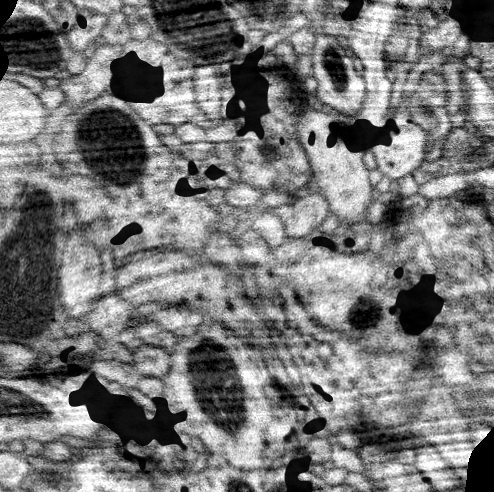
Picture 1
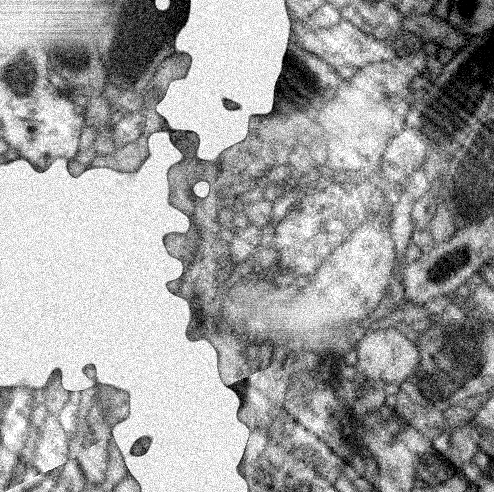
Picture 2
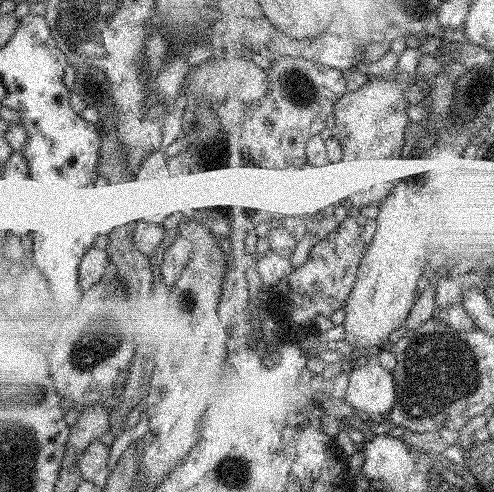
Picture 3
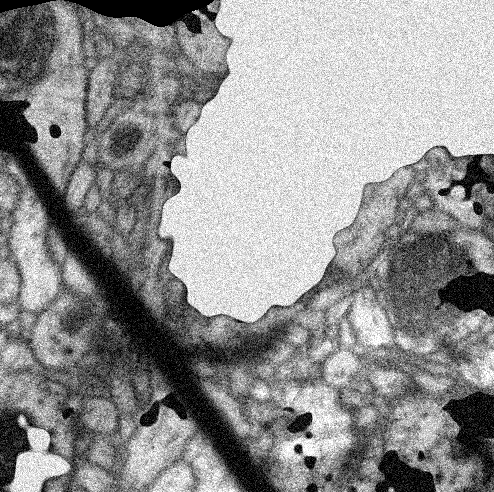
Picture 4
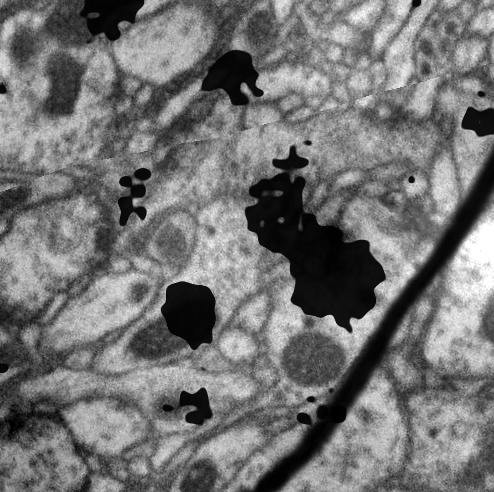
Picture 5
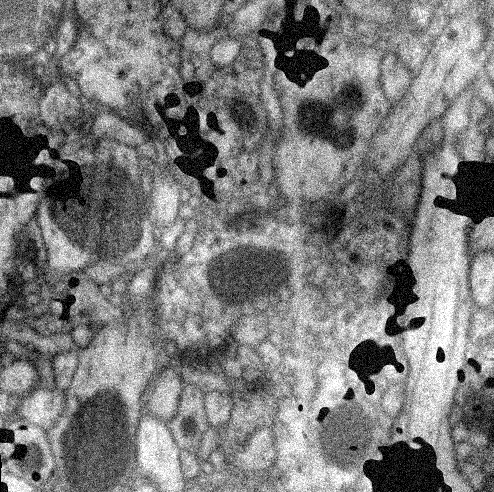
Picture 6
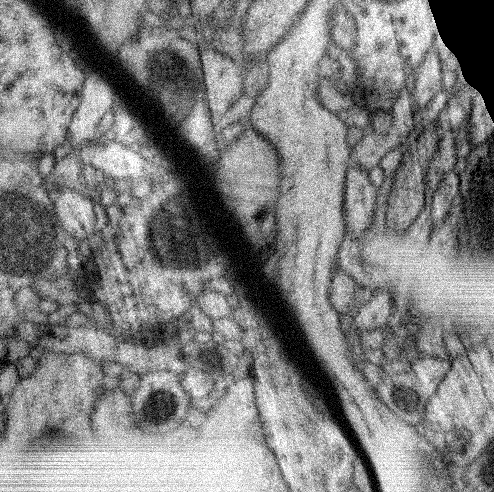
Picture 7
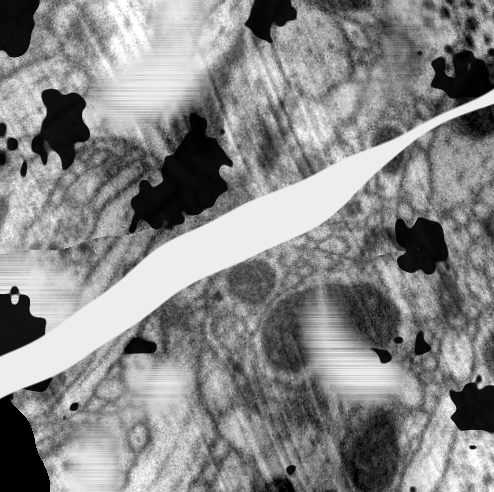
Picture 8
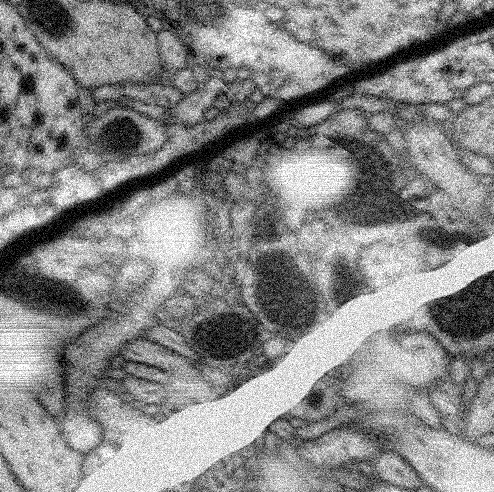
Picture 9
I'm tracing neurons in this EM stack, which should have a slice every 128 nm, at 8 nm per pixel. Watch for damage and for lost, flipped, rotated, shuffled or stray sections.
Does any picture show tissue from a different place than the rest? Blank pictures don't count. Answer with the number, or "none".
5

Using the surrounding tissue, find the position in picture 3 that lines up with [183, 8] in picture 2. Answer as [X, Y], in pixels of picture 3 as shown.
[192, 28]

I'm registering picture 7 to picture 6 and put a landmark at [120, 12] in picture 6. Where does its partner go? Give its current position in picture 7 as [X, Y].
[8, 29]

